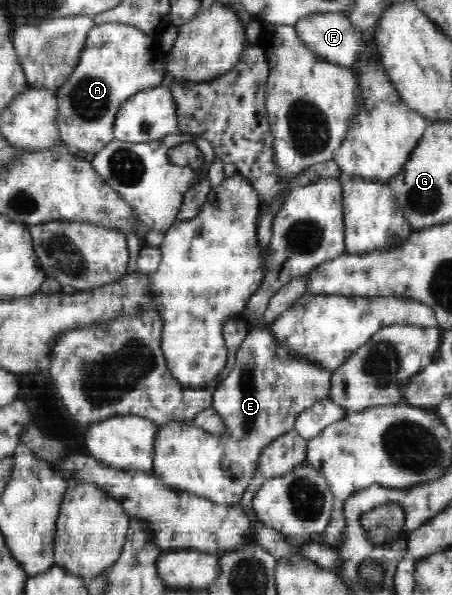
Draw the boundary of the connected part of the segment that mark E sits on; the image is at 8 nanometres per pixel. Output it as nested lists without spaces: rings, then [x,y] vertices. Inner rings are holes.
[[[269,325],[250,329],[236,353],[232,371],[219,381],[213,393],[212,407],[224,420],[224,435],[211,434],[193,421],[172,420],[159,426],[152,472],[175,491],[238,505],[264,447],[284,435],[284,431],[292,430],[300,412],[328,398],[331,375],[332,371],[318,368],[281,348]]]

